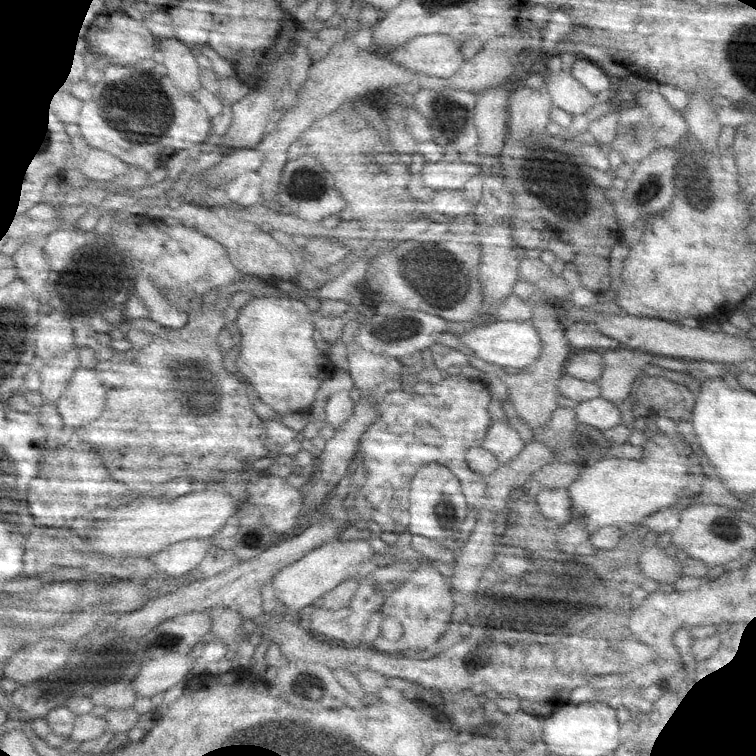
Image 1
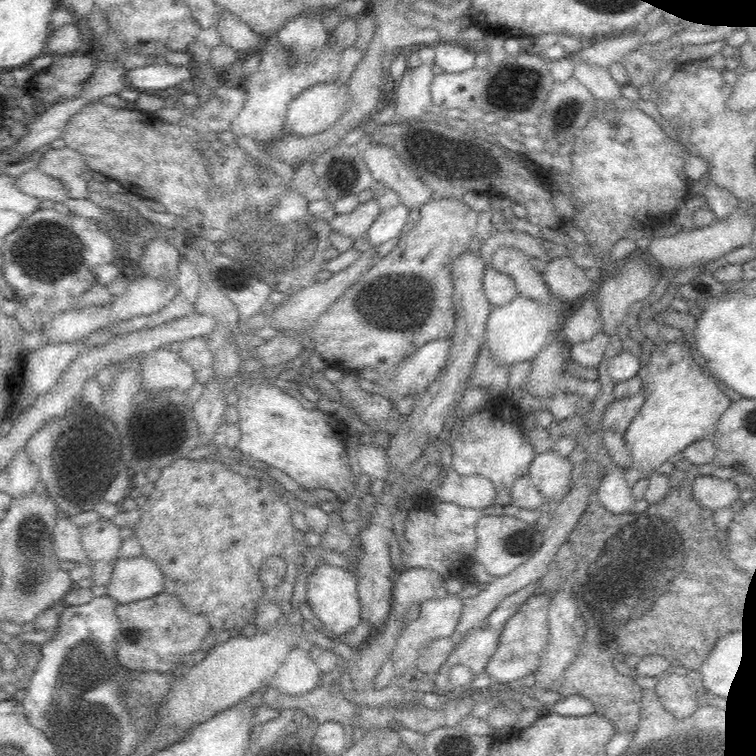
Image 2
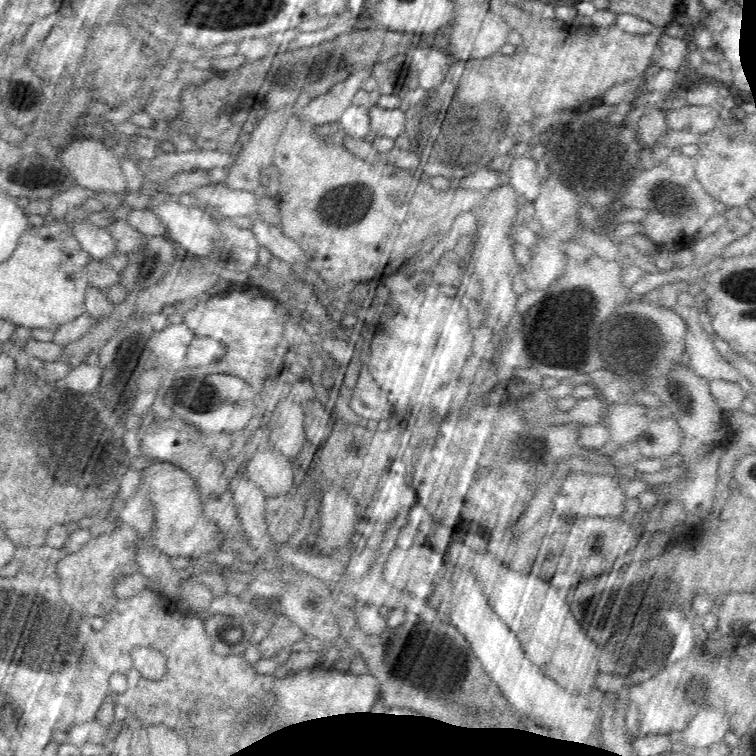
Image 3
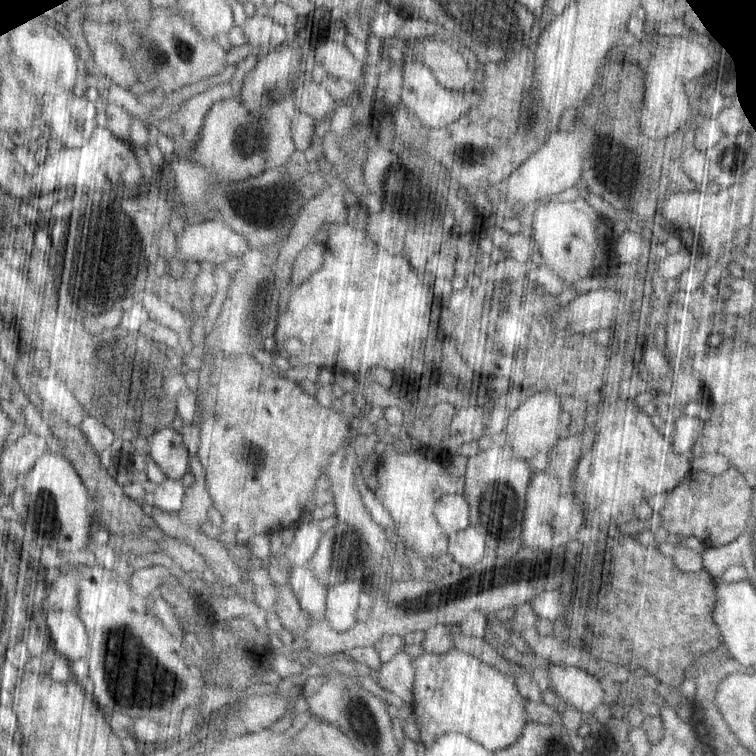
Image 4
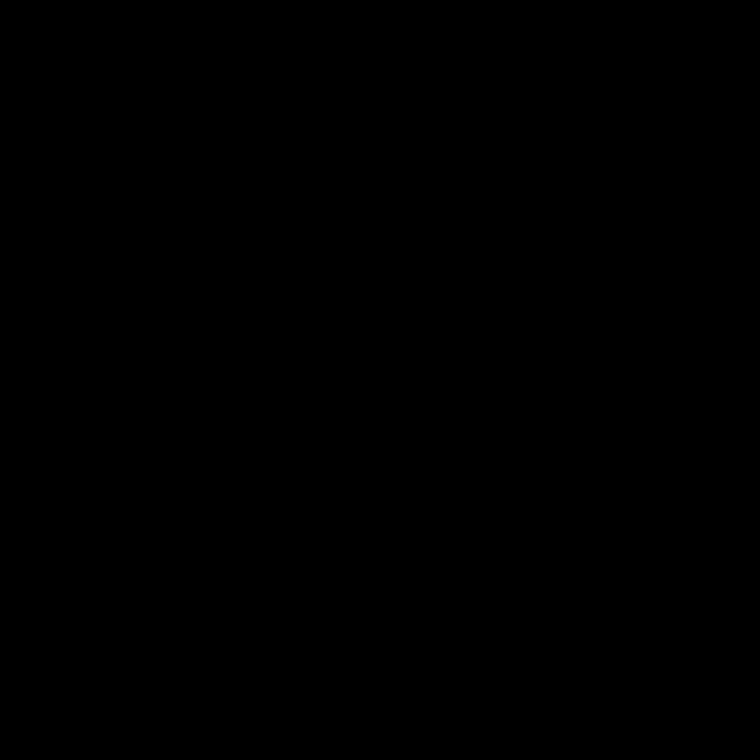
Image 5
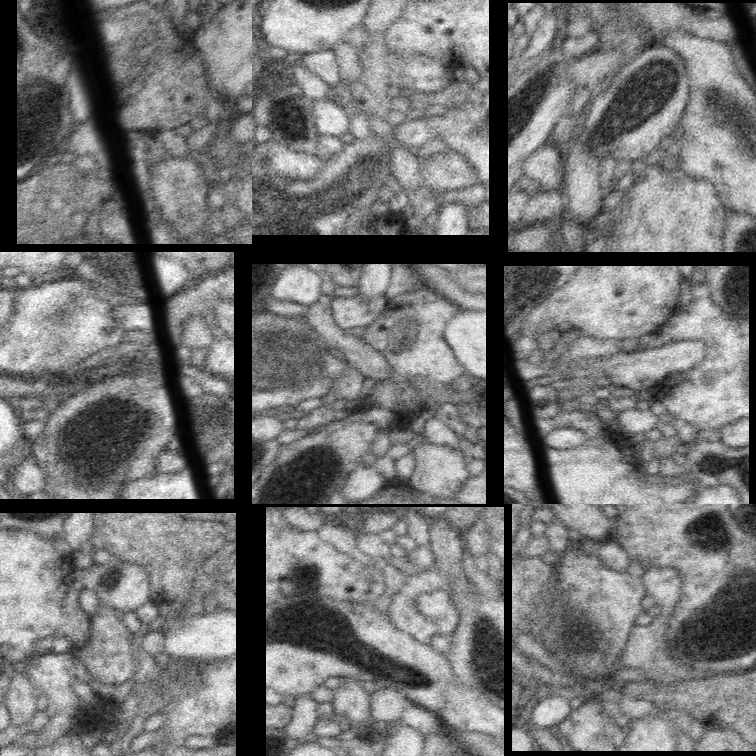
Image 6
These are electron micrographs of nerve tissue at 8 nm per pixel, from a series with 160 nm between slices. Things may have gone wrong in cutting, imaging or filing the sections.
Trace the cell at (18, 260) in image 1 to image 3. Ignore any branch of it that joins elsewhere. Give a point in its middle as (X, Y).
(705, 361)

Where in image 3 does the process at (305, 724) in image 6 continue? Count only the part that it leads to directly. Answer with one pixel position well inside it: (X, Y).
(231, 203)

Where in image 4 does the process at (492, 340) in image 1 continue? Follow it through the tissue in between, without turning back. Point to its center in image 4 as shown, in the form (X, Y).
(341, 611)

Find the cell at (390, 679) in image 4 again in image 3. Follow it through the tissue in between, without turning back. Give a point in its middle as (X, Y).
(94, 241)

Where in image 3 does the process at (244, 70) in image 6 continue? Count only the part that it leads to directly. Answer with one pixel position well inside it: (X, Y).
(180, 531)

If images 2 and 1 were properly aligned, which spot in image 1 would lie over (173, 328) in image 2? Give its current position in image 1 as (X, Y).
(220, 212)

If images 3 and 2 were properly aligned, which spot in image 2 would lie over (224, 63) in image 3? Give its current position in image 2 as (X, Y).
(521, 149)

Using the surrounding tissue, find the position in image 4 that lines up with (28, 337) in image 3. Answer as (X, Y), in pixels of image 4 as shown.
(521, 674)

